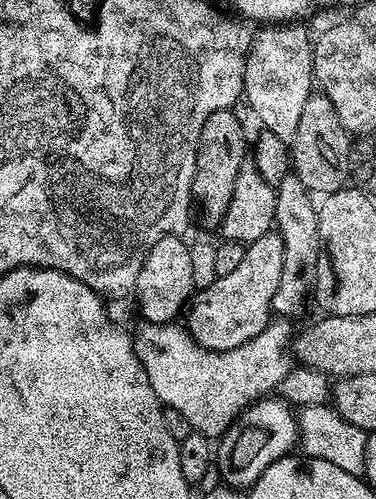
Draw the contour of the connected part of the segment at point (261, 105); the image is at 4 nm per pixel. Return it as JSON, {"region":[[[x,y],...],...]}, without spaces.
{"region":[[[268,24],[263,28],[257,29],[260,30],[256,34],[256,39],[251,39],[250,49],[247,51],[245,60],[244,60],[244,88],[242,91],[243,97],[248,98],[248,102],[252,105],[252,110],[254,113],[260,117],[260,126],[265,130],[274,132],[274,136],[278,136],[283,140],[283,142],[291,143],[294,132],[298,132],[298,116],[302,116],[302,108],[306,104],[306,100],[314,92],[314,75],[312,72],[312,47],[314,45],[313,39],[310,37],[308,39],[308,30],[304,24]]]}

